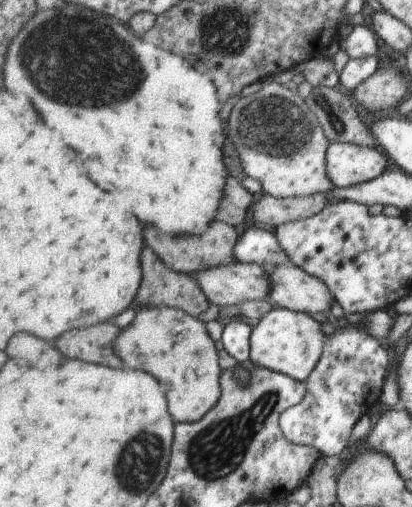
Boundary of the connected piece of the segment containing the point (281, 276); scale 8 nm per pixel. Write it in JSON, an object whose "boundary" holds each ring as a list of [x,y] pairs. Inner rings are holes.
{"boundary":[[[292,263],[276,266],[267,276],[270,295],[266,301],[274,307],[305,314],[324,313],[336,302],[322,280]]]}

